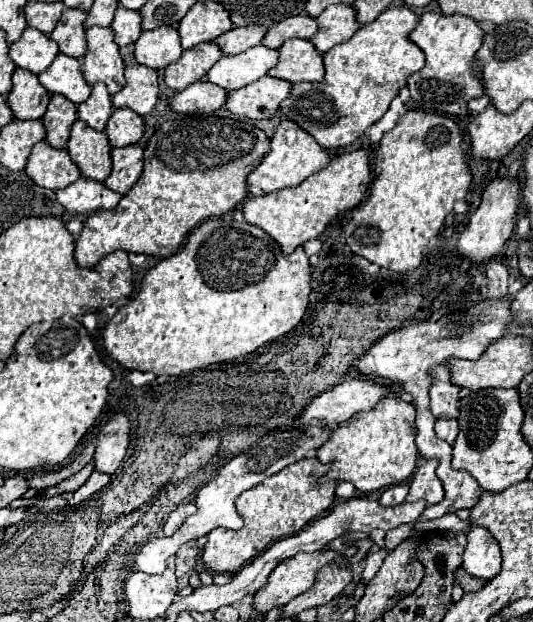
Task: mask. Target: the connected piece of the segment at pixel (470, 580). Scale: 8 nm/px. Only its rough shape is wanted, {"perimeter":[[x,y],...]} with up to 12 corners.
{"perimeter":[[462,567],[456,579],[464,591],[478,591],[486,581],[470,577]]}

